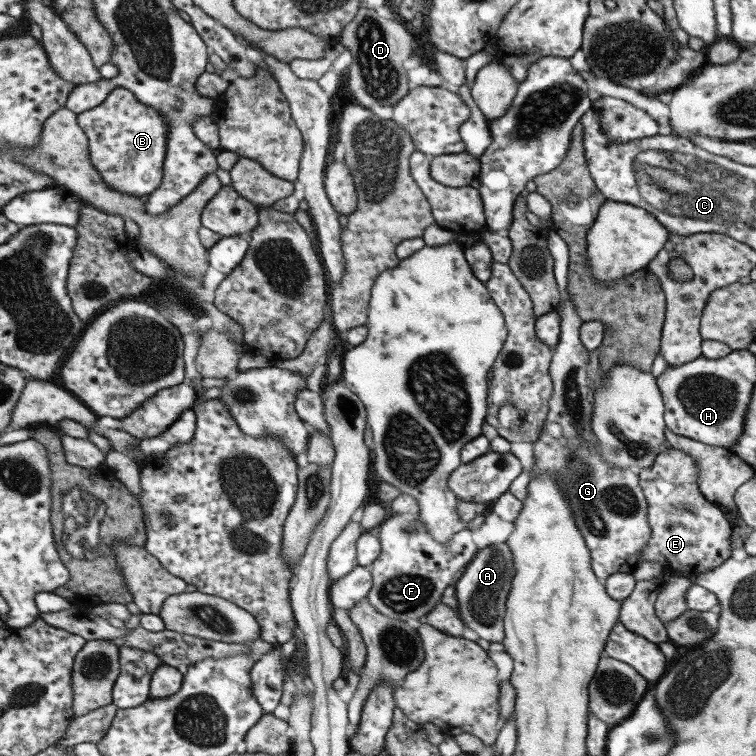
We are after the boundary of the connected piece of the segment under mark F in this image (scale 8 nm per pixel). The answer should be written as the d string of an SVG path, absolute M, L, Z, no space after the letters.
M389 513L378 525L380 551L371 563L372 585L365 600L380 615L407 621L425 616L440 602L443 589L449 585L455 571L472 560L476 552L471 529L456 532L448 542L435 542L419 519L409 520L403 515Z

